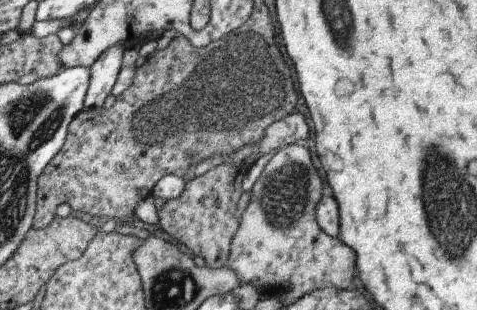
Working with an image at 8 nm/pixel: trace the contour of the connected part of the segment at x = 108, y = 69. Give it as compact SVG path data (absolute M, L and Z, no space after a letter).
M112 46L104 50L90 65L89 80L83 97L83 107L101 107L111 94L116 74L122 63L123 49Z

